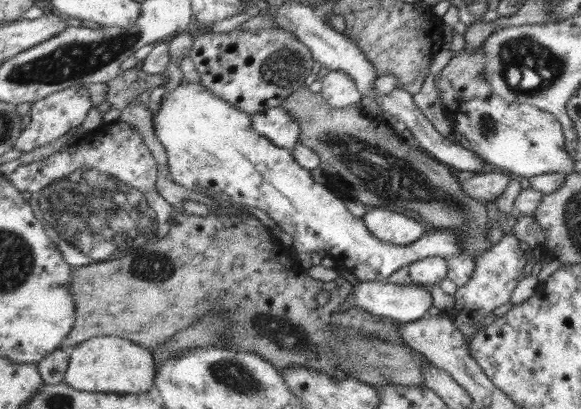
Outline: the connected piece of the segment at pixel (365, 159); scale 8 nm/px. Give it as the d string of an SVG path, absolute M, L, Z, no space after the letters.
M303 87L299 90L296 90L284 103L281 105L286 111L289 111L290 114L292 114L301 125L301 134L299 141L302 142L304 145L307 145L310 147L310 149L313 149L321 159L321 169L323 173L328 173L330 177L332 175L340 175L340 181L342 181L342 174L344 177L344 195L346 197L352 197L352 199L357 199L360 201L360 203L366 203L366 205L374 205L374 207L388 207L390 211L397 211L401 214L410 213L410 215L420 217L422 221L428 222L430 225L430 228L438 229L438 228L444 228L447 230L456 230L457 233L460 232L460 235L462 235L462 249L464 249L464 253L467 253L469 256L471 255L474 257L474 259L478 257L482 257L482 255L486 255L488 251L492 251L492 246L490 244L490 231L488 231L489 227L489 218L488 218L488 209L486 209L486 202L483 203L483 201L474 199L473 197L470 197L464 190L463 187L461 187L461 183L458 182L458 179L456 176L452 174L452 168L450 166L447 166L446 164L442 163L441 161L438 161L435 157L432 157L428 152L424 152L424 149L422 147L414 147L408 145L408 143L404 142L404 139L400 134L397 134L396 131L394 131L393 128L386 122L386 120L383 117L375 117L372 118L371 116L368 116L368 113L364 111L362 108L362 105L360 102L357 104L345 107L345 108L337 108L333 105L330 105L326 99L324 99L324 96L321 94L320 91L314 91L311 90L309 87Z

